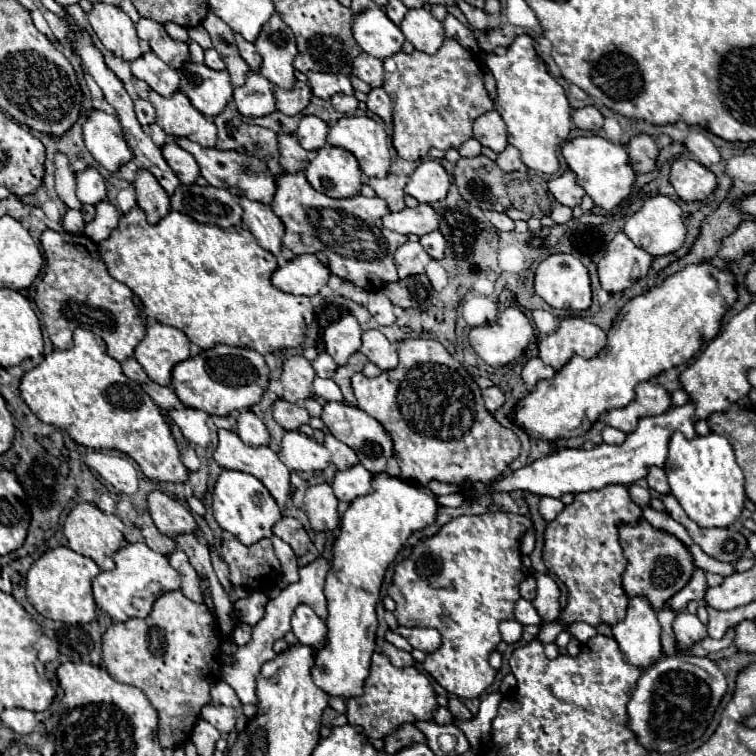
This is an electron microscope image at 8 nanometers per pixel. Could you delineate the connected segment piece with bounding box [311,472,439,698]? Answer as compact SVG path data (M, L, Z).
M385 472L377 474L371 486L373 492L355 498L341 520L341 532L333 546L331 572L325 586L329 602L325 624L329 638L327 646L315 652L315 666L311 668L315 686L329 696L339 698L355 698L363 694L371 656L375 652L375 604L387 566L395 560L397 552L413 532L435 524L439 510L437 496L433 492L423 492L429 490L427 486L401 482L401 478L393 478Z

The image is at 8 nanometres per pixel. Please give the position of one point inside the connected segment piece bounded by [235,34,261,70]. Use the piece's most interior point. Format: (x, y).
(248, 52)

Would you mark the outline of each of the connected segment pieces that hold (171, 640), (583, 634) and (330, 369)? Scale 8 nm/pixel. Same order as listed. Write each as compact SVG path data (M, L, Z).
M177 590L157 598L151 610L151 628L145 618L113 624L103 634L103 660L113 680L145 692L159 714L159 744L177 748L191 738L201 708L211 702L211 686L221 680L221 644L211 610L205 604L191 602Z
M575 622L569 626L569 632L579 640L579 642L587 642L589 638L593 638L597 634L597 630L593 626L587 626L585 622Z
M321 352L315 360L313 360L313 368L315 368L315 374L319 378L333 378L335 370L337 370L337 364L335 360L327 354L327 352Z

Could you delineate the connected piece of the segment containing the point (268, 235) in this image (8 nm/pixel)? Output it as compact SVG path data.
M241 198L239 204L243 208L243 226L251 230L261 248L277 256L281 252L283 222L279 222L271 206L263 206L261 202L253 202L247 198Z

